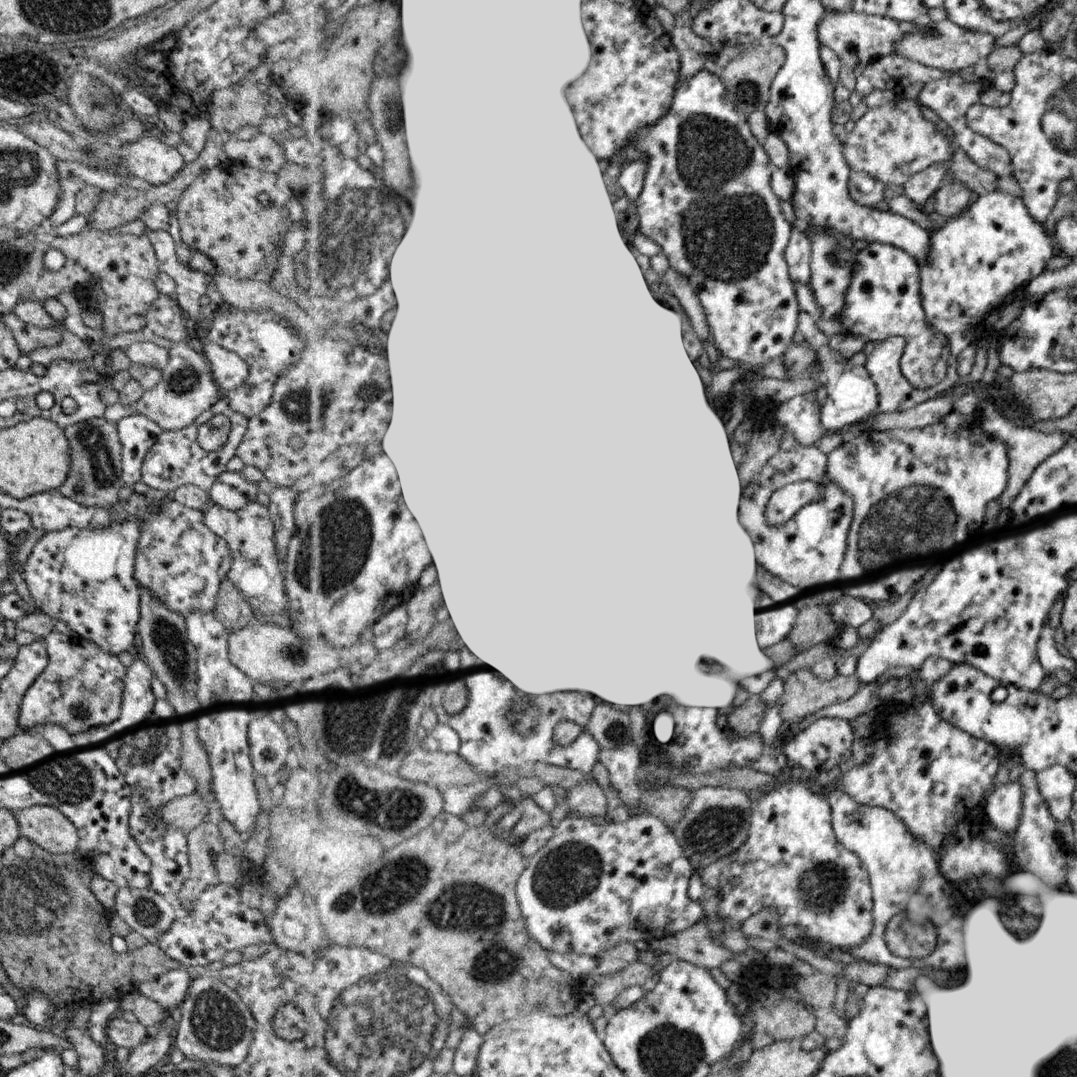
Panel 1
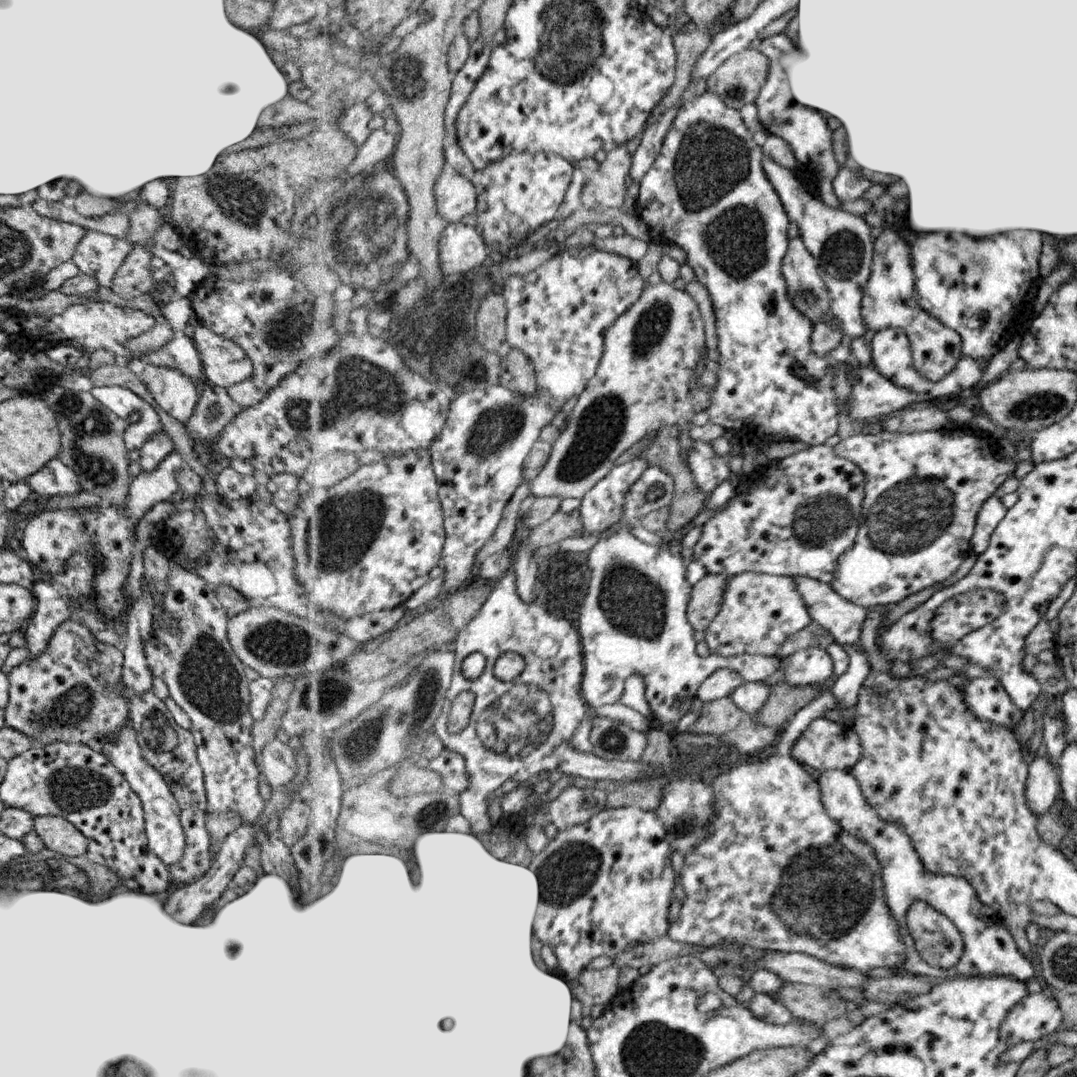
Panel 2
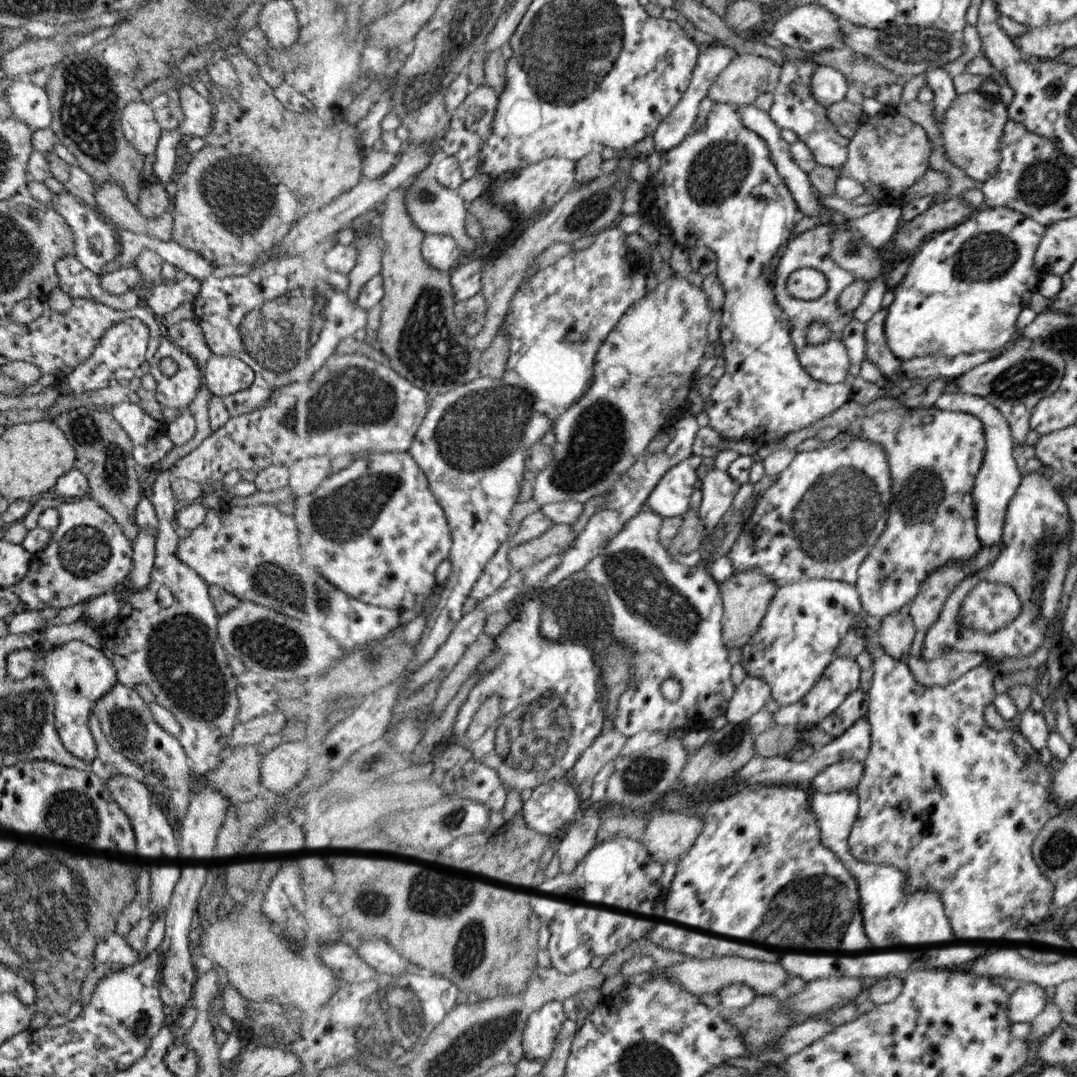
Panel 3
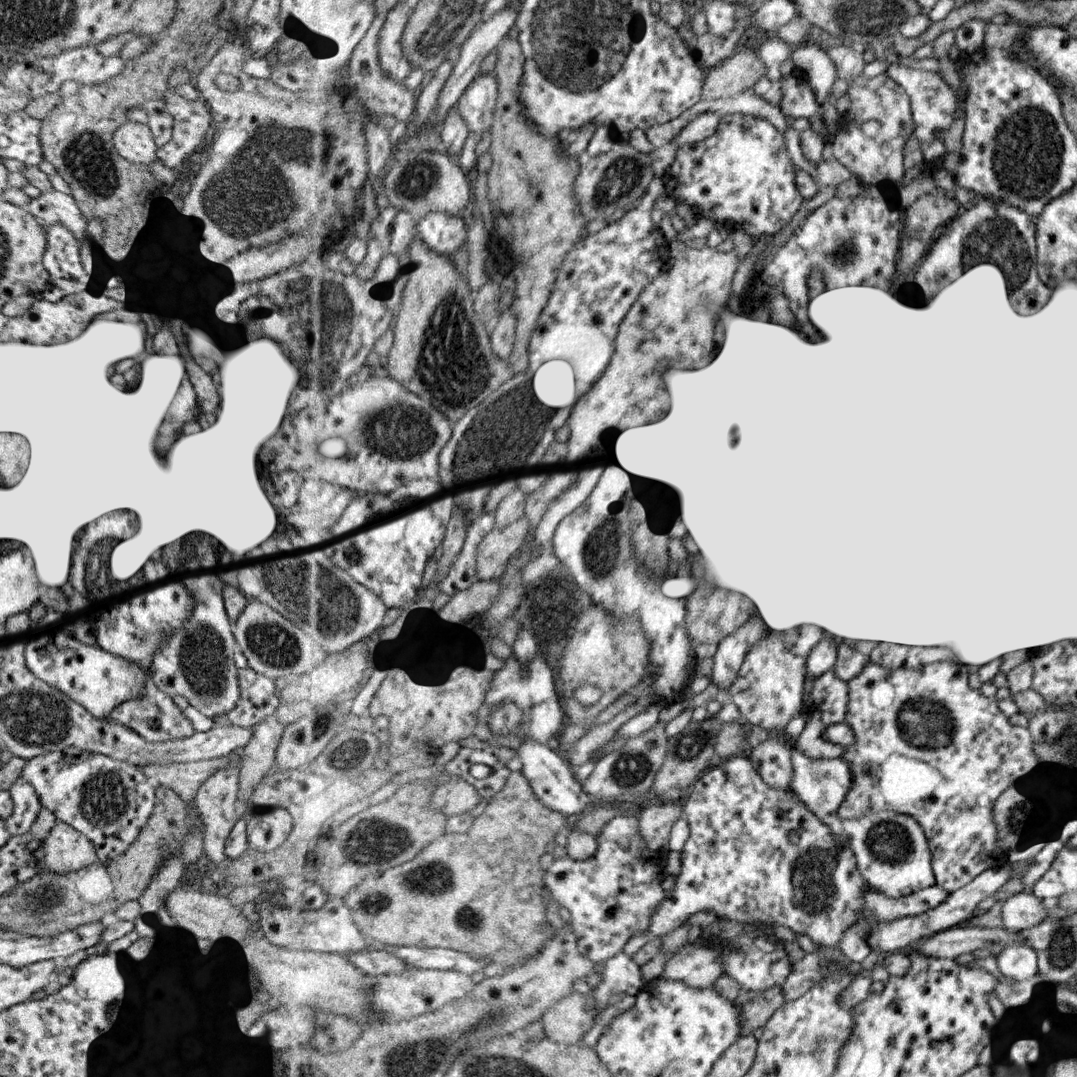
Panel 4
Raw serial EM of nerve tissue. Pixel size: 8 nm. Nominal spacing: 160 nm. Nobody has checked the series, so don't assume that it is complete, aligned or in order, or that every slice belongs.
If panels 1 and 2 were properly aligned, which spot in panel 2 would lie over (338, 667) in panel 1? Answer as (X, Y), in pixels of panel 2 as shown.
(335, 657)

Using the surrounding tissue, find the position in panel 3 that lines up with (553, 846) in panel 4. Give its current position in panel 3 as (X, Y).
(548, 875)

